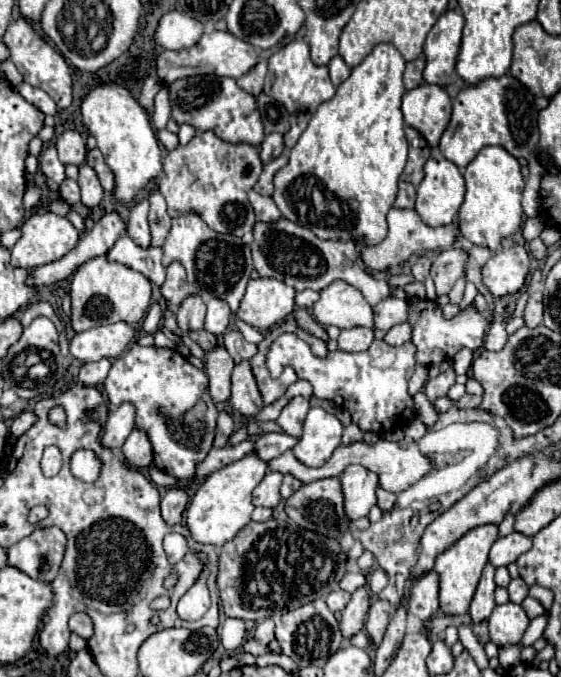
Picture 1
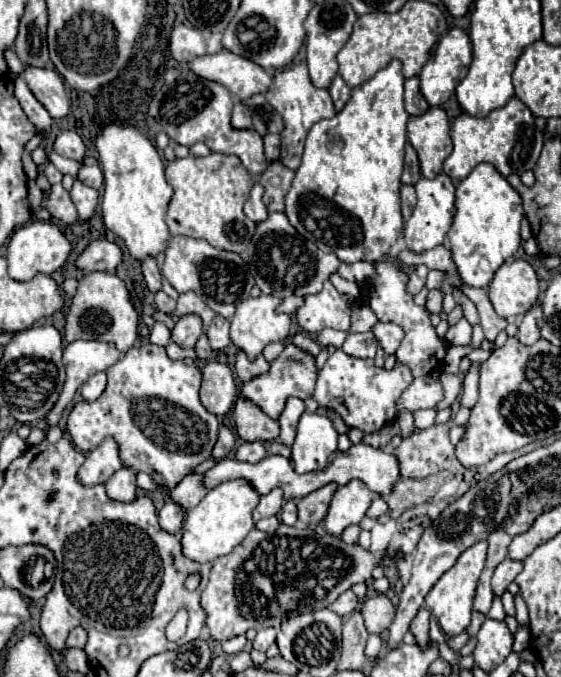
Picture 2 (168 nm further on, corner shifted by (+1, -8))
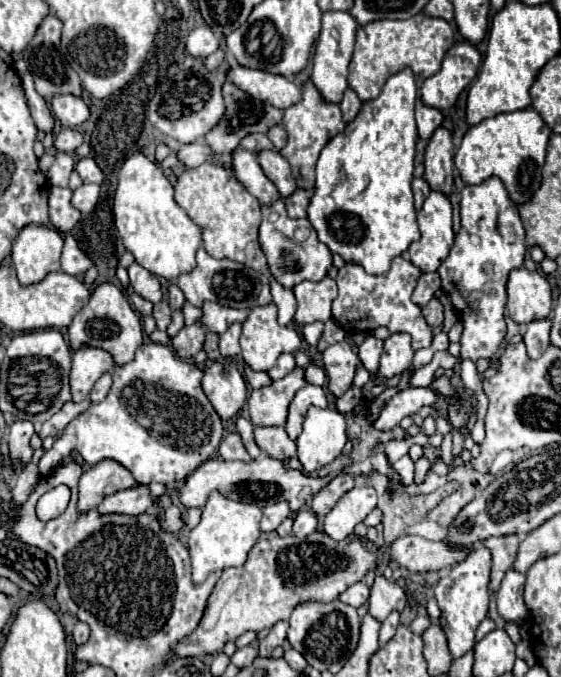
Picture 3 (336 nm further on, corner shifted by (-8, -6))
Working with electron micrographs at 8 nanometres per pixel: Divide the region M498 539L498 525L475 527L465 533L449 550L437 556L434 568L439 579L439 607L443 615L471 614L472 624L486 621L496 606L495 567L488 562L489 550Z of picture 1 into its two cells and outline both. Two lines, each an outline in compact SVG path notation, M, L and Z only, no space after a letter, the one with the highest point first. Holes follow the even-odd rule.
M488 524L475 527L465 533L449 550L437 556L434 568L439 579L439 607L443 615L463 615L470 609L471 600L477 589L483 568L488 562L489 550L498 539L498 525Z
M487 562L483 568L480 581L468 611L471 614L472 624L486 621L496 606L494 594L497 587L495 580L493 580L494 575L495 567L490 562Z

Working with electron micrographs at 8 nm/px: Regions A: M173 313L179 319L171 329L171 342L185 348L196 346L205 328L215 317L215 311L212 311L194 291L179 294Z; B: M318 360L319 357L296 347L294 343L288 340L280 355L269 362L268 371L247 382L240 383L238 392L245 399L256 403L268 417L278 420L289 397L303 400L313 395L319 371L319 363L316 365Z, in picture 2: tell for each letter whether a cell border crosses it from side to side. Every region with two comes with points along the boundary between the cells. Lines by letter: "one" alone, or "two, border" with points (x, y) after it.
A: two, border (179, 318), (184, 314), (195, 313), (205, 327)
B: one

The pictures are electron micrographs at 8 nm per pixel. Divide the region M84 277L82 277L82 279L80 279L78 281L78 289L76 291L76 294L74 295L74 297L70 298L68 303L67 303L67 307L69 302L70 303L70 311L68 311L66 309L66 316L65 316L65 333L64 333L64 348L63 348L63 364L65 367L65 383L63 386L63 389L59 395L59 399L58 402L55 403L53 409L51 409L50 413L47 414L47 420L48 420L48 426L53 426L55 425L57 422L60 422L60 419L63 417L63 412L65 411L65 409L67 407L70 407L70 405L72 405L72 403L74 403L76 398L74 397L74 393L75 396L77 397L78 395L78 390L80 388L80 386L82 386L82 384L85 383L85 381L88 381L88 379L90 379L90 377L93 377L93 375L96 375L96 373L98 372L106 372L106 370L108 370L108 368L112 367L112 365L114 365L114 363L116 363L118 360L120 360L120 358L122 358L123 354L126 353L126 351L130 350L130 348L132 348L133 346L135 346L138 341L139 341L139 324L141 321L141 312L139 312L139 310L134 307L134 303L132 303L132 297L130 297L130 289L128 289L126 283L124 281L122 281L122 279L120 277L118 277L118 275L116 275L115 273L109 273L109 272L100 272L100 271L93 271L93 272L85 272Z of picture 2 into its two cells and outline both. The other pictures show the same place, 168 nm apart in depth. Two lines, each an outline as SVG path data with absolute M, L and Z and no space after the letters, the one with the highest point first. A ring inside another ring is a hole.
M93 271L93 272L85 272L83 276L84 277L82 277L82 279L78 281L78 285L77 285L78 289L76 291L76 294L74 295L74 297L70 298L67 303L67 307L68 307L69 302L72 302L70 303L70 311L68 311L67 309L65 311L66 324L65 324L65 333L64 333L64 343L72 343L79 339L105 341L107 343L113 343L113 346L116 346L117 350L119 350L123 354L126 353L126 351L130 350L130 348L135 346L139 341L139 324L141 321L141 317L140 317L141 312L139 312L139 310L136 307L134 307L134 303L132 303L132 297L130 297L131 296L130 289L128 289L126 283L122 281L122 279L118 277L118 275L116 275L115 273Z
M82 340L64 343L63 364L65 367L65 383L58 402L47 414L48 426L53 426L63 417L63 412L74 403L78 390L85 381L98 372L106 372L123 353L113 343L105 341Z

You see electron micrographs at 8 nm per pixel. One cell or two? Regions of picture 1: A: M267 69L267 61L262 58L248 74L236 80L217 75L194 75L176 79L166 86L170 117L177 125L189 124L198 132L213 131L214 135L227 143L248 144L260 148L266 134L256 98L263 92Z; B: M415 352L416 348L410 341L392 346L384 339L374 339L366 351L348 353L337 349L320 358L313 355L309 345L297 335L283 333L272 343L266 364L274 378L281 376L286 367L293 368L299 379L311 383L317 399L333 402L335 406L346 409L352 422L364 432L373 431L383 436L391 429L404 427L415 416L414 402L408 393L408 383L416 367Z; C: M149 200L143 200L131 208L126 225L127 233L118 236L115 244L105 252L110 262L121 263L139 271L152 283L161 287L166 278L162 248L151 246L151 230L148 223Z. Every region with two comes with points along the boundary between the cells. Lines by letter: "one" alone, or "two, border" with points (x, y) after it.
A: two, border (236, 80), (235, 82), (238, 86), (255, 98)
B: one
C: two, border (125, 234), (139, 246), (150, 246)

